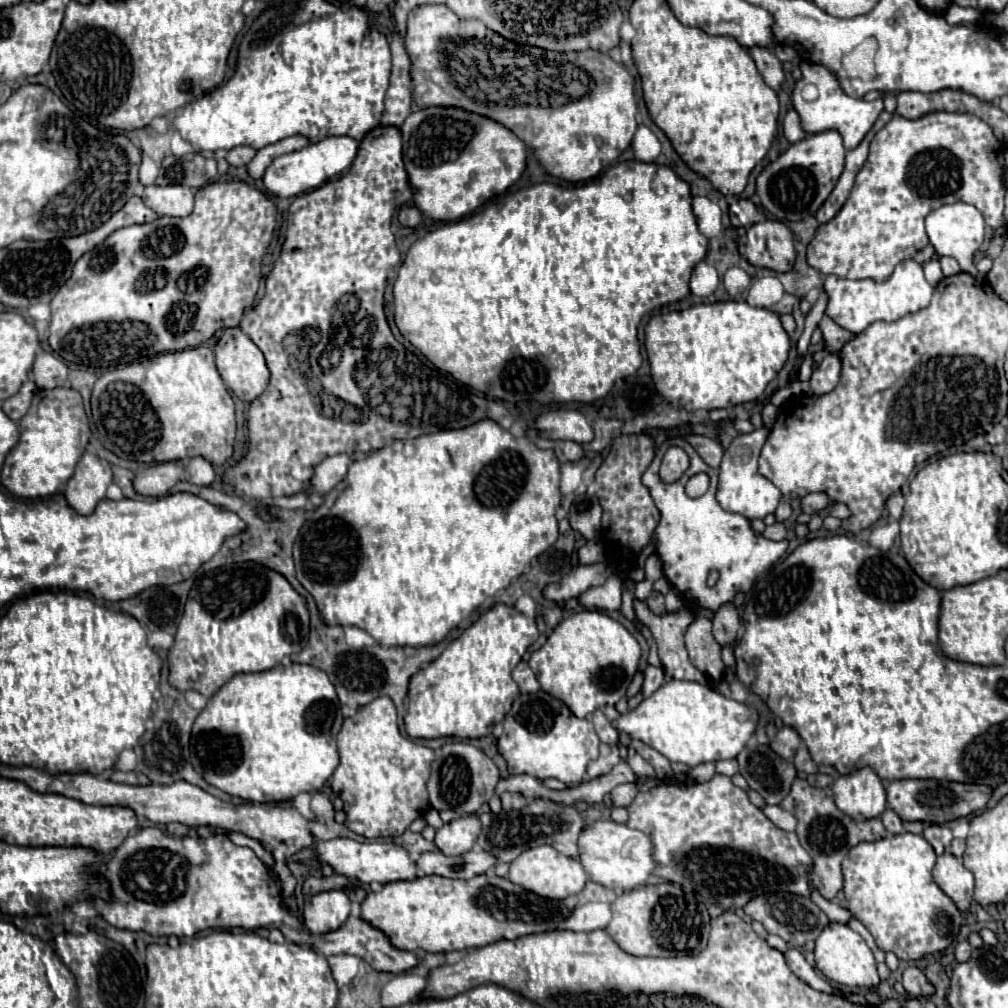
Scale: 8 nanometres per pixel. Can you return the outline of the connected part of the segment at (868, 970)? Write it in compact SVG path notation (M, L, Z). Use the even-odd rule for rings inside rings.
M830 923L820 933L820 937L816 939L814 955L816 955L816 967L822 971L822 975L840 987L874 989L880 985L880 977L878 977L872 949L866 945L866 941L856 931L852 931L844 923Z

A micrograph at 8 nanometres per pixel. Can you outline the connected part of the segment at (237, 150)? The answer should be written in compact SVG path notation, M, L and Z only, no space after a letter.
M234 147L228 151L226 161L234 167L242 167L242 165L248 165L254 155L256 155L256 149L252 149L252 147Z

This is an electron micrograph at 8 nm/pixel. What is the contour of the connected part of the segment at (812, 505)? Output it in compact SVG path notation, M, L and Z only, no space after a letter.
M808 493L802 497L802 511L804 513L816 513L828 505L828 495L826 493Z

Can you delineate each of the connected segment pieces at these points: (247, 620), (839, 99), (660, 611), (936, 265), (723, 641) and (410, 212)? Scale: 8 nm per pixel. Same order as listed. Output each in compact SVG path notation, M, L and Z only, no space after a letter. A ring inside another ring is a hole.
M258 563L222 565L196 577L190 597L186 601L184 615L180 619L176 641L168 651L170 677L168 683L178 691L198 691L204 697L212 697L228 679L236 673L256 673L278 665L286 655L302 651L308 643L308 609L302 597L278 575L276 571Z
M800 63L800 71L802 71L802 79L796 81L796 85L794 85L792 105L794 105L794 111L800 115L802 129L808 135L820 133L820 131L828 131L828 129L836 129L842 135L846 149L858 147L858 143L864 139L864 135L870 131L870 127L874 125L874 121L878 119L878 115L884 111L882 99L864 101L864 99L856 99L856 97L846 95L842 91L840 79L834 75L834 71L830 71L828 67L824 67L820 63ZM808 83L812 83L818 89L818 93L820 93L814 101L802 99L802 89Z
M650 593L648 597L648 607L654 615L666 615L666 609L664 609L664 595L662 593Z
M936 257L924 263L924 275L926 275L926 279L928 279L928 283L930 283L932 287L936 287L936 285L938 285L938 281L942 281L942 279L944 279L942 269L940 269L940 261L938 261Z
M732 603L722 605L716 613L714 613L714 639L718 641L720 647L732 647L736 637L738 637L738 629L740 629L740 617L738 611L734 609Z
M404 205L400 211L398 211L398 221L406 227L416 227L420 221L422 221L422 213L416 209L416 207L408 207Z

